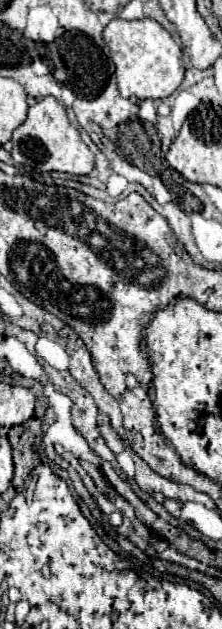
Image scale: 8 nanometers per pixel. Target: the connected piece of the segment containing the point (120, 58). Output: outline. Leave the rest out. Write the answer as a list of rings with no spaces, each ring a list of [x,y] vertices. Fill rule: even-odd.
[[[114,18],[104,28],[104,42],[112,52],[118,76],[118,88],[124,98],[138,98],[138,100],[168,98],[182,84],[184,80],[182,50],[178,48],[170,32],[162,28],[156,20]]]

